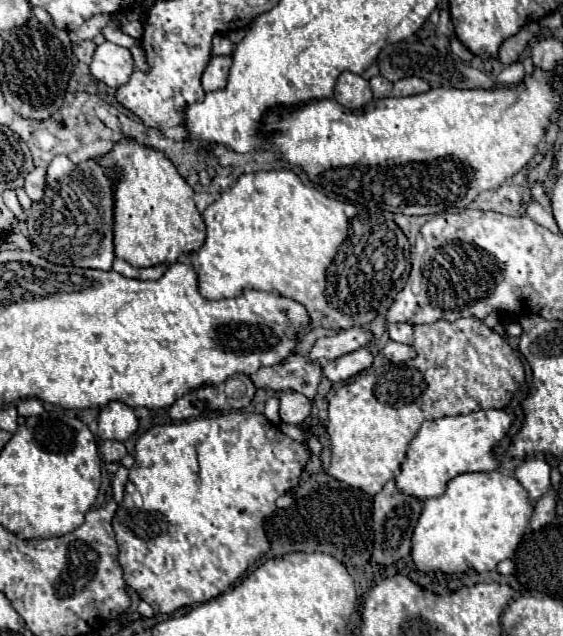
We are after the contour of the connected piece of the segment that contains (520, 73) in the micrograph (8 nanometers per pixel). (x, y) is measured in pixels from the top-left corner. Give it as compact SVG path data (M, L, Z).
M514 62L514 64L510 64L510 66L506 66L500 74L498 74L498 84L502 84L502 86L518 86L518 84L522 84L524 82L524 66L520 64L520 62Z

